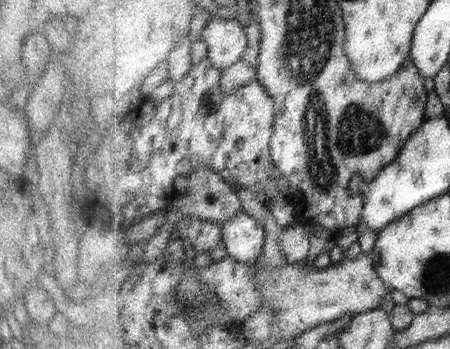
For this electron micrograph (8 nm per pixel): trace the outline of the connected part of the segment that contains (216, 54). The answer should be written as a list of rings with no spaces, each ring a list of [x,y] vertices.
[[[217,16],[211,17],[201,34],[206,43],[207,55],[220,70],[242,61],[244,51],[248,49],[246,29],[237,20],[227,21]]]

